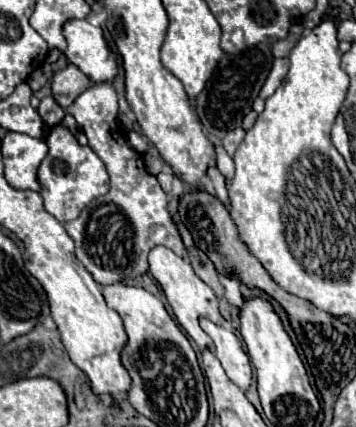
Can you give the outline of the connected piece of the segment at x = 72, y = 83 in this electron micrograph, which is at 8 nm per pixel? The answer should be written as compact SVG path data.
M72 64L56 72L52 78L52 94L62 108L68 108L88 86L90 80L86 80L86 74Z

